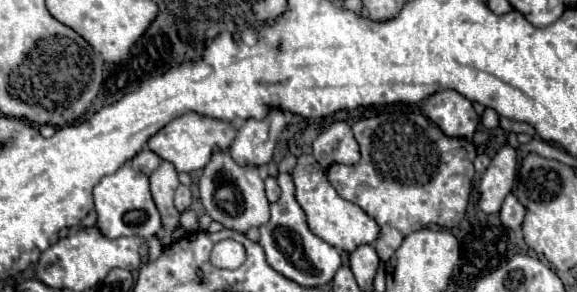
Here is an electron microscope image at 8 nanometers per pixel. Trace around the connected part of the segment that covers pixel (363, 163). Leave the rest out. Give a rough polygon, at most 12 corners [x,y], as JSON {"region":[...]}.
{"region":[[423,113],[353,125],[339,197],[371,215],[381,261],[465,217],[475,145]]}

